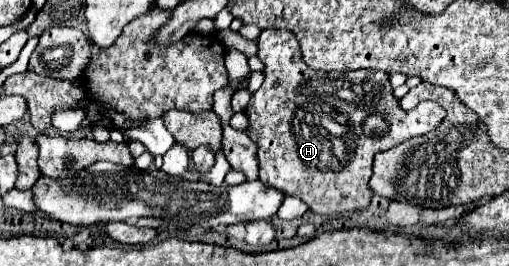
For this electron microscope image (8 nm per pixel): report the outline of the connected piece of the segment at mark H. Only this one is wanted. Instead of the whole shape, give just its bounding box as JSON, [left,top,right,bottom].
[245,29,445,215]

